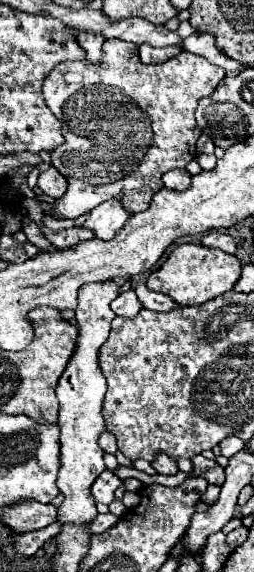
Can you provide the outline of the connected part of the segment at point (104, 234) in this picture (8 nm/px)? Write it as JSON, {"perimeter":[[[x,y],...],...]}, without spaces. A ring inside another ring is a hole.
{"perimeter":[[[109,200],[91,210],[87,220],[83,222],[83,228],[93,230],[95,238],[99,240],[111,240],[123,228],[129,216],[131,214],[125,214],[125,210],[121,210],[121,202]]]}

